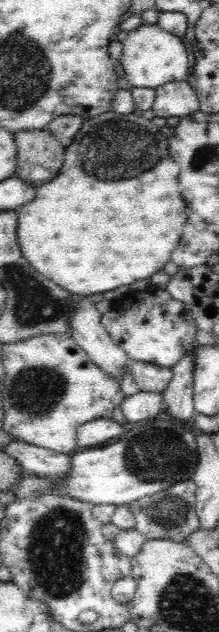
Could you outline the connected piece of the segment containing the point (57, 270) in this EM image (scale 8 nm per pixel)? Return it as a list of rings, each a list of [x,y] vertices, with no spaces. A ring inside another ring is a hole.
[[[111,110],[103,112],[103,114],[97,114],[97,116],[91,116],[91,118],[85,118],[81,128],[79,128],[79,132],[73,136],[73,141],[72,144],[65,147],[64,161],[57,176],[53,177],[49,182],[35,187],[35,196],[29,202],[25,202],[25,204],[16,209],[18,214],[17,244],[19,245],[21,255],[31,263],[31,266],[39,274],[49,278],[51,282],[59,284],[61,288],[67,288],[67,292],[70,292],[70,294],[81,295],[82,297],[115,290],[115,288],[131,284],[135,280],[143,280],[143,278],[153,276],[157,270],[161,270],[171,260],[171,252],[177,246],[177,242],[181,238],[182,228],[185,226],[185,200],[181,199],[181,193],[179,192],[179,187],[177,187],[179,167],[169,157],[166,137],[161,133],[159,127],[153,125],[150,120],[142,116],[136,116],[133,113],[117,114]],[[109,178],[129,178],[129,180],[107,182]]]

